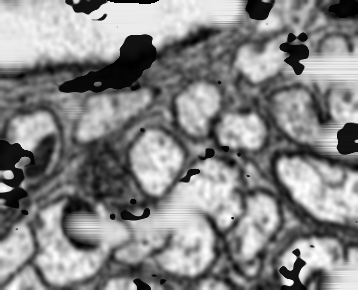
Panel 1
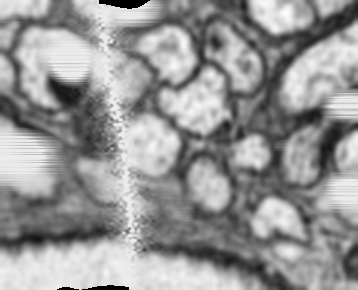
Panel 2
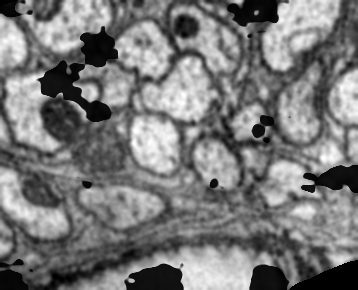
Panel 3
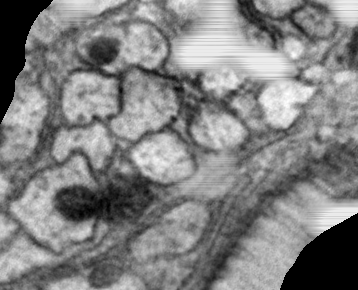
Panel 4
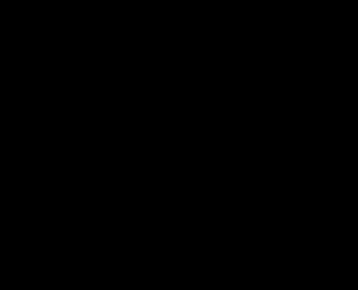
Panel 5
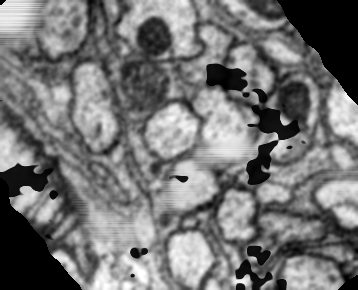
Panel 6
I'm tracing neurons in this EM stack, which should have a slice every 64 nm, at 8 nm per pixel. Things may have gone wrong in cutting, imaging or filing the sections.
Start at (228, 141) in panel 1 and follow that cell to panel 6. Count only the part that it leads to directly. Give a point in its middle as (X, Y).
(236, 212)

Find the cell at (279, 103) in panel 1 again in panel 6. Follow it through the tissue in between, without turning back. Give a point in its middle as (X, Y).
(277, 228)

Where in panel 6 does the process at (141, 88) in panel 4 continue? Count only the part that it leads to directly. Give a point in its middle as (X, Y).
(228, 128)

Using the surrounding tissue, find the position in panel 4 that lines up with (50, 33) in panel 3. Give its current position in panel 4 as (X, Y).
(8, 150)

